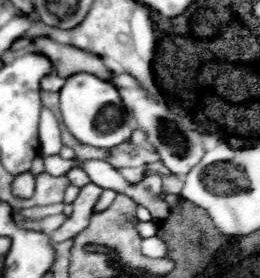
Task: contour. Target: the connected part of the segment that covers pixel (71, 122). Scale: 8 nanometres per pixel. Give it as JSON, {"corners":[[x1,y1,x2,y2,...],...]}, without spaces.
{"corners":[[76,73,72,77,66,79,66,85,60,89,60,113,62,113,62,121,68,127,68,131,84,145,92,145,92,147,102,147,102,149,110,149,120,145,122,141,126,141,132,133,132,125,124,123,126,119,126,111,122,109,122,99,116,91,114,85,110,85,108,81,102,81,96,75,90,73]]}

